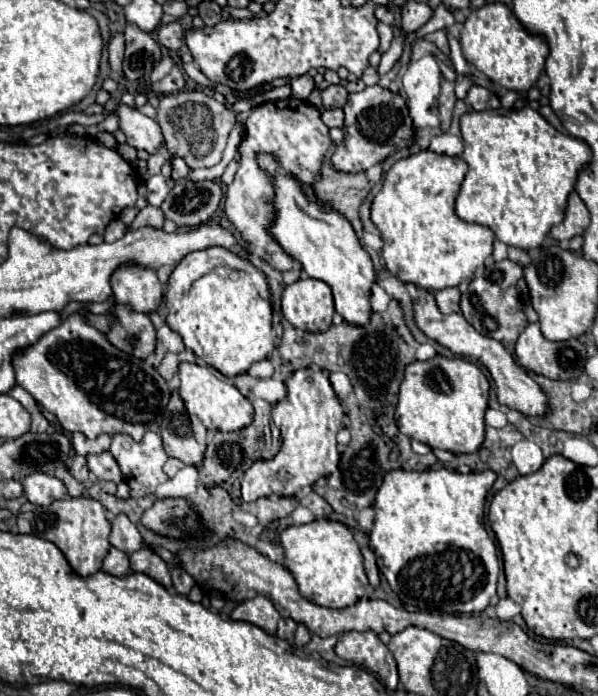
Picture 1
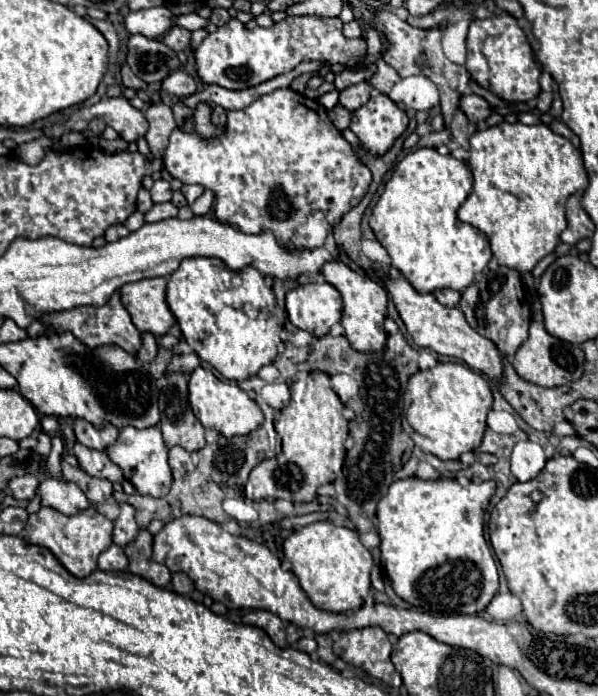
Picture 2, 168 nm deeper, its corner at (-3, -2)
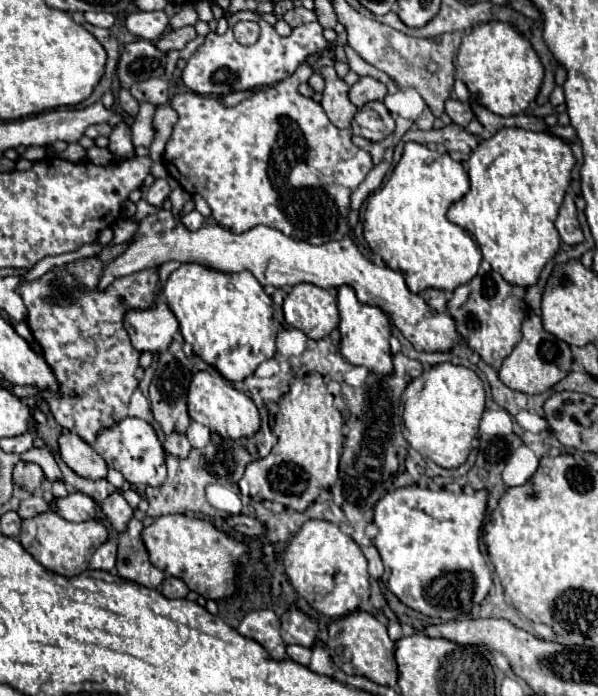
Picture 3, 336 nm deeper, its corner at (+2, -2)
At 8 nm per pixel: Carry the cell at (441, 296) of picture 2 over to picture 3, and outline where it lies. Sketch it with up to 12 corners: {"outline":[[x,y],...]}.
{"outline":[[428,288],[422,298],[436,310],[448,310],[448,298],[442,290]]}

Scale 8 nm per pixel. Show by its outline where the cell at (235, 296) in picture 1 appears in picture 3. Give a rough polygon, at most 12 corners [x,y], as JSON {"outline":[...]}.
{"outline":[[182,264],[162,294],[194,354],[244,380],[276,354],[252,272]]}

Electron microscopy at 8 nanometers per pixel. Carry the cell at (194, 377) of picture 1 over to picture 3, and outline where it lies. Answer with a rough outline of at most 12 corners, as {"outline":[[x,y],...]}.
{"outline":[[196,372],[188,414],[224,440],[258,432],[254,402],[222,376]]}

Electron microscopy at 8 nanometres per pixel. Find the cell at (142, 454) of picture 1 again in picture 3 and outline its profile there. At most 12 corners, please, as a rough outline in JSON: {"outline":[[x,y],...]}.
{"outline":[[146,420],[102,430],[94,450],[132,486],[162,486],[166,452]]}

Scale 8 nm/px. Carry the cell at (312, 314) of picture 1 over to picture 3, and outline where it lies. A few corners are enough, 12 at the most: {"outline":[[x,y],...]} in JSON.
{"outline":[[298,284],[284,318],[320,340],[340,322],[336,296]]}

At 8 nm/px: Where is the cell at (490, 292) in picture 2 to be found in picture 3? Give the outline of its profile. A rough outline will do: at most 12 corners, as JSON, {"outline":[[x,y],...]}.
{"outline":[[488,272],[456,288],[448,314],[482,360],[522,338],[522,286]]}

